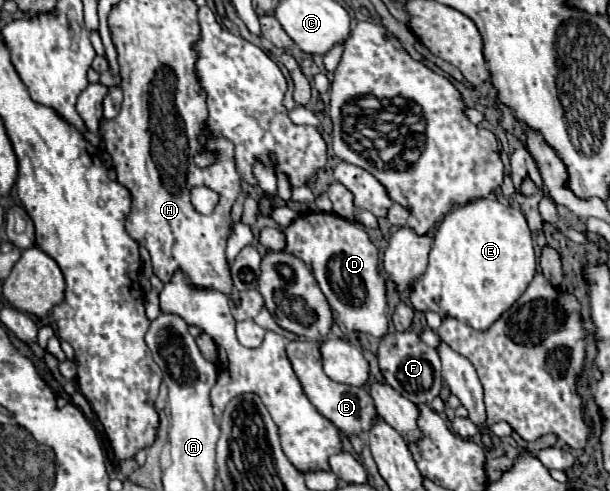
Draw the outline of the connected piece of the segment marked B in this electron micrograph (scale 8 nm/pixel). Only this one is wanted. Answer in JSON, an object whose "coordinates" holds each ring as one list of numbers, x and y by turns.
{"coordinates":[[290,341,286,345,286,353,292,361,292,367,304,387,306,397,310,399,310,403,318,409,318,413,322,417,326,417,342,435,360,435,366,429,370,429,370,425,374,425,374,417,376,417,376,409,374,409,374,401,368,393,368,389,364,387,352,387,352,385,342,385,332,381,324,369,322,369,322,357,320,357,320,345,312,343,312,341]]}

